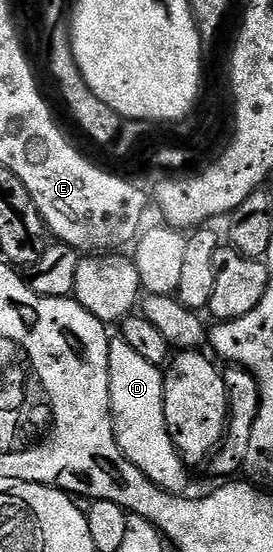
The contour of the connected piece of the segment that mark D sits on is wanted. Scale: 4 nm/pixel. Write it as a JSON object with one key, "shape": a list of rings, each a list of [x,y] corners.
{"shape":[[[120,340],[109,343],[109,402],[117,443],[138,470],[170,494],[184,495],[189,484],[189,468],[177,455],[163,415],[164,373],[152,366],[131,344]]]}

